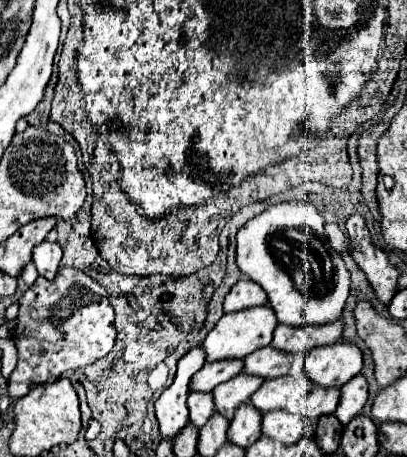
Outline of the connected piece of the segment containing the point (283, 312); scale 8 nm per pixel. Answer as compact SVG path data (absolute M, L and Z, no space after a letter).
M278 203L264 213L256 215L250 223L246 223L238 235L238 249L236 249L236 265L244 277L258 283L278 317L280 323L302 327L302 325L326 325L330 321L338 321L342 315L344 303L350 291L350 273L336 253L326 235L324 235L324 219L318 215L312 203Z

